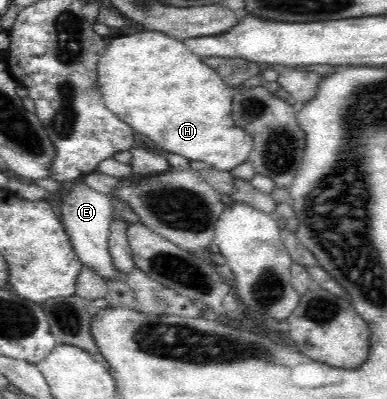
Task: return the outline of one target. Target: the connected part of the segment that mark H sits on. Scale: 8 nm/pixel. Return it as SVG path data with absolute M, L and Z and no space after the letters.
M145 30L114 38L98 60L97 82L107 108L136 135L153 141L164 153L170 152L185 157L190 163L200 162L218 171L229 172L244 164L252 152L251 135L231 119L233 88L175 37Z

